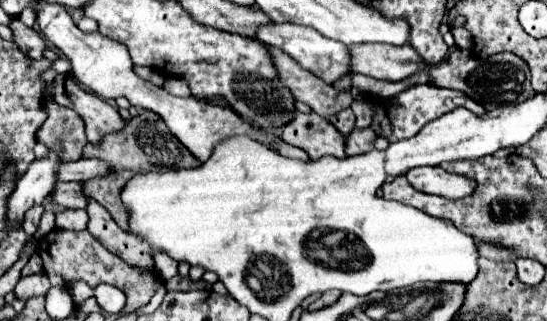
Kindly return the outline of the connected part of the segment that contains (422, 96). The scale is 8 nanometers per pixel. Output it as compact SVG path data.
M415 85L403 93L399 93L395 97L395 103L397 105L389 105L385 109L385 113L375 113L373 117L373 123L371 127L375 129L377 135L383 135L387 137L389 141L399 141L399 139L407 139L407 137L413 137L417 135L429 121L435 121L437 117L457 109L457 107L465 107L477 115L483 115L485 109L475 103L473 99L469 99L465 93L461 91L455 91L455 89L439 89L439 87L429 87L429 85Z

